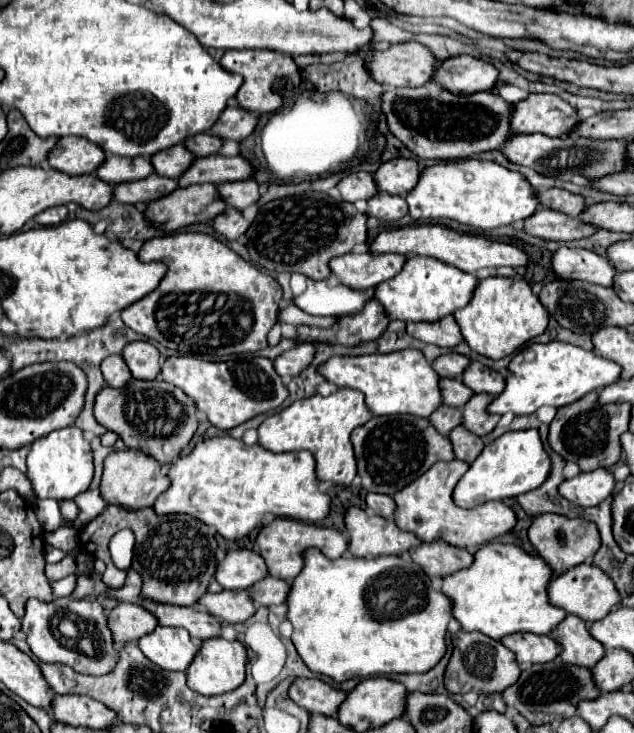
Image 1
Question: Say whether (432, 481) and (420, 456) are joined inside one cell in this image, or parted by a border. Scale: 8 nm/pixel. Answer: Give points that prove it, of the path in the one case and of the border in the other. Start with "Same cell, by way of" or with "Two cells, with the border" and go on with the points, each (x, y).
Two cells, with the border (394, 497), (397, 492), (400, 492), (403, 488), (417, 480), (417, 478), (420, 478), (425, 472), (428, 472), (437, 462), (450, 462), (456, 459)

